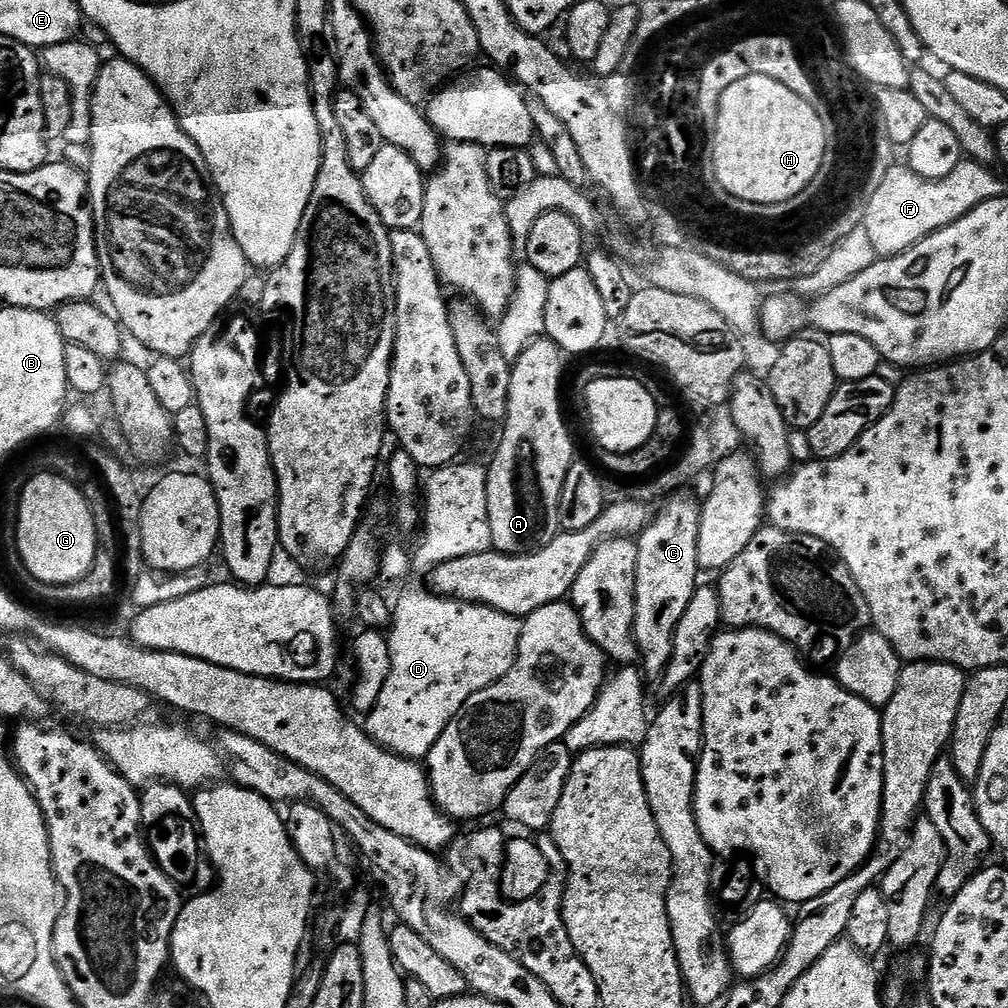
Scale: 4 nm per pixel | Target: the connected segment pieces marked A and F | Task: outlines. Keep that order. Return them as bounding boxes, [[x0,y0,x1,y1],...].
[[488,340,574,556],[864,158,1006,258]]

